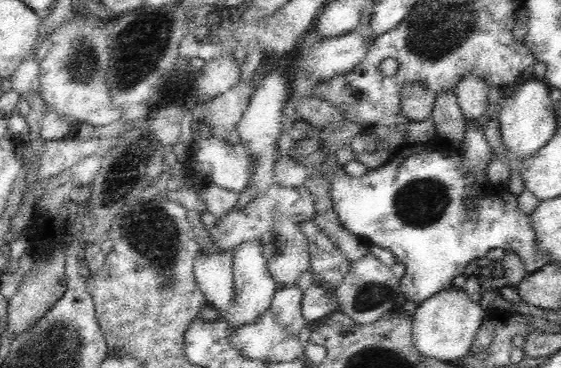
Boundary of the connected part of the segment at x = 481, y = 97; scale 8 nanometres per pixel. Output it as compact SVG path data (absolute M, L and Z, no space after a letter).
M474 75L460 78L454 90L465 120L477 120L484 116L490 101L488 97L490 87L489 82Z

